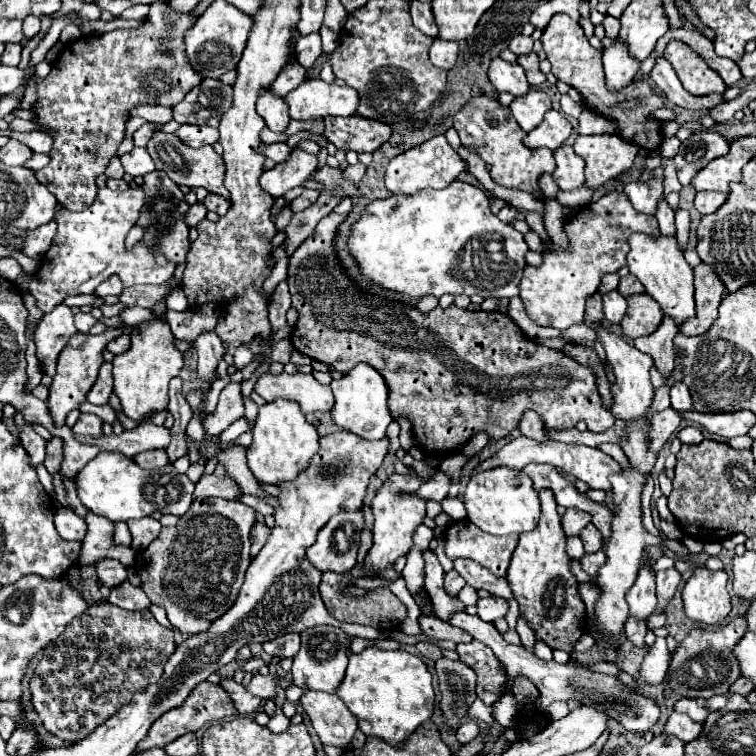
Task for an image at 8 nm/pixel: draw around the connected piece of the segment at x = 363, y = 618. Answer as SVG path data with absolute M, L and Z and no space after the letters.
M362 507L362 515L364 515L364 529L362 529L362 537L360 537L360 555L358 555L358 565L346 573L346 575L334 575L334 573L324 573L322 575L322 583L320 583L320 595L324 599L324 605L326 609L330 611L332 617L336 617L338 621L346 621L346 623L360 623L360 625L368 625L368 627L374 627L374 629L380 629L380 631L388 631L388 629L396 629L402 625L404 617L406 617L406 605L402 605L394 595L368 595L364 599L350 599L350 597L344 597L340 595L340 591L348 585L348 579L350 577L356 577L360 575L360 569L362 569L362 559L366 555L366 551L370 549L370 543L372 543L372 509L370 507Z

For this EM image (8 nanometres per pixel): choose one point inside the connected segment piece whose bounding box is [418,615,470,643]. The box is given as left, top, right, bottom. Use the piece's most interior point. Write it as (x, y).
(434, 628)

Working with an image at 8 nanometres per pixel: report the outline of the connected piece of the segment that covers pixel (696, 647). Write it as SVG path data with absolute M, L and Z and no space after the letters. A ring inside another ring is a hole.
M744 617L730 621L728 625L720 629L694 629L688 633L688 637L680 643L680 647L674 651L670 669L666 675L668 687L682 697L688 699L708 699L718 693L726 693L728 687L738 679L738 663L734 663L734 657L730 655L734 643L742 639L746 629Z

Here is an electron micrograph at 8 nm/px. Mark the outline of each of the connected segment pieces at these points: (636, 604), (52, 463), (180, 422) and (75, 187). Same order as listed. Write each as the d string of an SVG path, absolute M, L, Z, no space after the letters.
M644 567L638 573L638 579L626 593L626 603L628 603L628 617L634 619L648 619L658 605L656 591L654 591L654 573Z
M52 437L52 439L48 441L48 445L46 445L46 461L44 461L48 473L52 473L52 475L58 473L62 459L64 459L62 439L60 439L60 437Z
M174 377L174 379L170 381L168 411L170 411L172 417L174 417L172 431L176 431L178 435L182 435L182 433L186 431L186 425L188 425L190 419L192 419L192 409L190 409L190 405L188 405L188 401L182 397L180 389L182 389L182 379L180 379L180 377Z
M166 1L152 3L148 19L140 27L84 35L74 43L66 43L50 75L46 79L36 77L36 121L56 131L50 163L36 171L36 177L68 211L84 211L94 203L96 177L116 157L130 107L138 103L174 107L186 91L202 83L200 73L186 57L184 45L184 35L196 19L192 13L176 13Z

